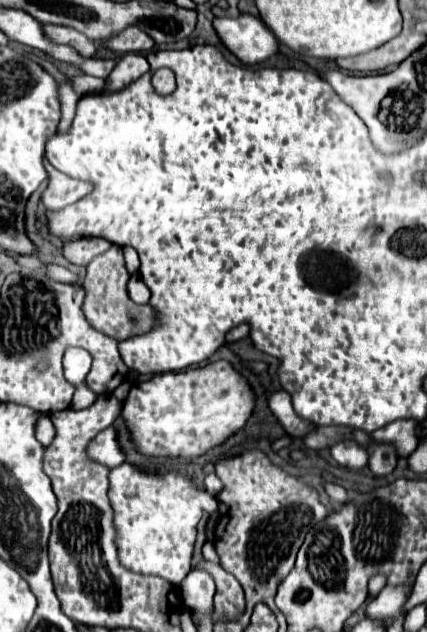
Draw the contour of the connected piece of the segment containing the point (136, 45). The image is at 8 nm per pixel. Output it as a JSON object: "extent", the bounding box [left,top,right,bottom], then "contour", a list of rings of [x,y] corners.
{"extent":[97,28,153,54],"contour":[[[129,28],[129,30],[123,30],[121,36],[117,38],[111,38],[111,42],[97,42],[97,44],[103,44],[115,52],[139,52],[139,54],[147,54],[151,48],[153,48],[153,40],[137,30],[137,28]]]}

